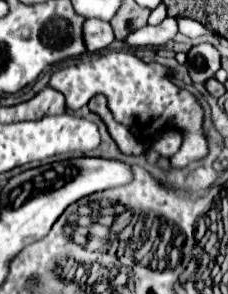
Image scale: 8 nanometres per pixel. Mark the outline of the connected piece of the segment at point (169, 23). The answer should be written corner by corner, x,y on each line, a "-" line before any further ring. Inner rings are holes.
166,18
160,26
142,26
134,32
130,32
130,36
126,36
126,44
136,48
136,46
164,46
166,42
170,42
178,32
178,24
176,18

